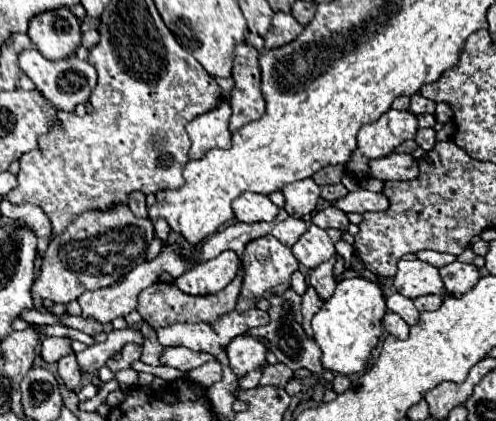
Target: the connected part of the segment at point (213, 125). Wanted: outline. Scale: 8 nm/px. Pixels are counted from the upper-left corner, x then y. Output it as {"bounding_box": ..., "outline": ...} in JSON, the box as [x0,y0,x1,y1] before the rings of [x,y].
{"bounding_box":[186,98,232,158],"outline":[[[226,98],[210,112],[204,112],[186,124],[186,132],[192,140],[190,158],[202,158],[210,148],[230,148],[232,132],[228,130],[232,108]]]}

